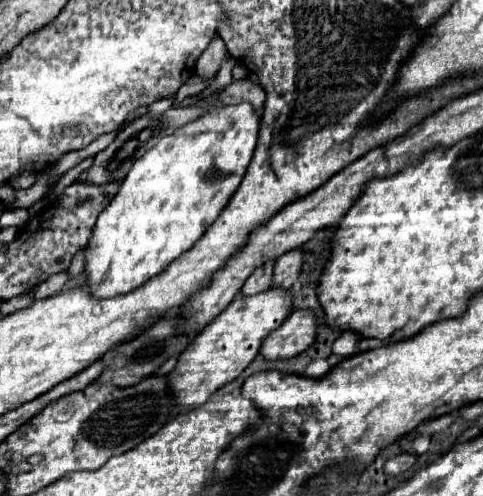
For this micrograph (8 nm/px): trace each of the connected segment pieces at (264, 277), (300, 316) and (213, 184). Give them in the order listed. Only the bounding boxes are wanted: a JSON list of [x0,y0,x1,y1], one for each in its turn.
[[241,262,273,296],[259,310,317,360],[85,102,257,298]]

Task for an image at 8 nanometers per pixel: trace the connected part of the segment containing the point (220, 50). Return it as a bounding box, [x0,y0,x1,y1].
[197,34,227,78]

